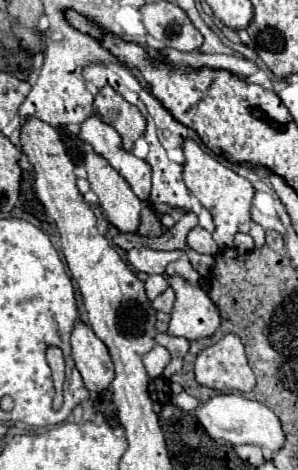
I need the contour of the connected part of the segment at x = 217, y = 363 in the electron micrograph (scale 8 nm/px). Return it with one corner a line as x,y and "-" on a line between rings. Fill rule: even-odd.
223,335
215,345
203,349
195,361
197,383
219,391
251,391
255,375
247,363
243,343
237,335

